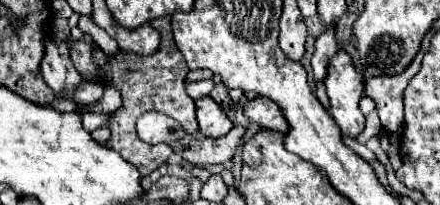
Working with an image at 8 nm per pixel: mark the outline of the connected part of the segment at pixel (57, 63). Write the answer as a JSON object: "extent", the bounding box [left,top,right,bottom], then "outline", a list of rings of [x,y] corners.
{"extent":[41,37,81,99],"outline":[[[57,37],[45,39],[45,55],[41,61],[41,75],[47,81],[47,85],[55,91],[55,95],[65,95],[71,99],[71,93],[75,91],[75,85],[79,85],[81,75],[73,67],[67,43]]]}

